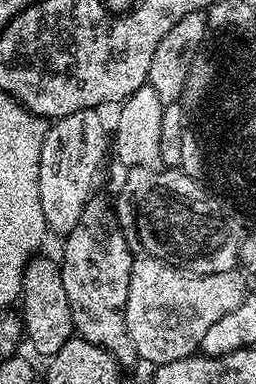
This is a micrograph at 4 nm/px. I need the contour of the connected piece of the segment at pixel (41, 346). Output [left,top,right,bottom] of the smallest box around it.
[22,255,74,359]

